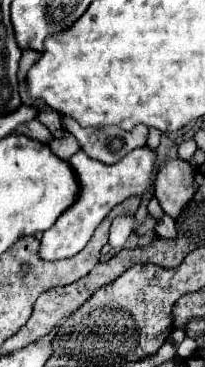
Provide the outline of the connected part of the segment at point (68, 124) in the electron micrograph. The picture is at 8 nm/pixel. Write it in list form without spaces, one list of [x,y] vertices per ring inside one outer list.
[[[62,117],[62,127],[78,139],[86,155],[102,163],[118,163],[132,149],[144,147],[148,137],[146,125],[124,131],[120,127],[82,127],[80,123],[74,123],[74,119]]]

